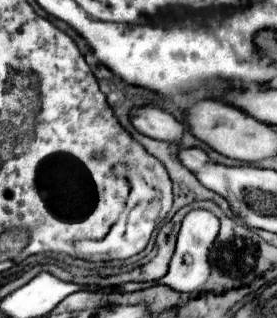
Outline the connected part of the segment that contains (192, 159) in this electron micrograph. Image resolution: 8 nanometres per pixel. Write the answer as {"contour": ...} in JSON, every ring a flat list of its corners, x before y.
{"contour":[[187,148,179,152,179,160,191,170,191,172,199,172,199,168,213,164,211,158,207,156,207,152,203,148]]}

